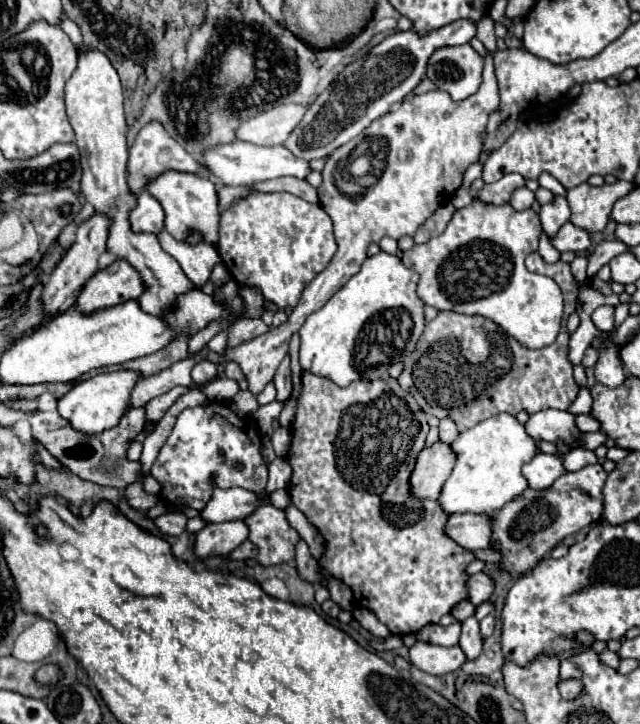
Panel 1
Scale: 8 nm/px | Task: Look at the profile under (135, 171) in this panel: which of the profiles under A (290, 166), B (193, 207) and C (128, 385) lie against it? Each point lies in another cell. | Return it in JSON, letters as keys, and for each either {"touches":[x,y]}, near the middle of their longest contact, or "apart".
{"A":{"touches":[205,167]},"B":{"touches":[177,172]},"C":"apart"}

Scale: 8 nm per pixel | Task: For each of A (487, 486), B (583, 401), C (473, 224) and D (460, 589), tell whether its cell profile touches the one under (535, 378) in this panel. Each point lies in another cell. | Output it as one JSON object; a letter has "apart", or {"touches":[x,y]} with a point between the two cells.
{"A":{"touches":[488,418]},"B":{"touches":[575,398]},"C":{"touches":[503,328]},"D":{"touches":[413,397]}}

